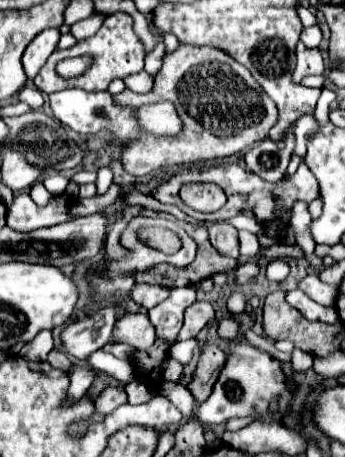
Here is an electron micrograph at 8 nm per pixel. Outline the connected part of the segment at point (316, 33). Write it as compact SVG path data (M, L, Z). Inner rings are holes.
M320 25L304 27L300 41L302 41L306 47L318 47L320 41L322 41L322 29L320 29Z

